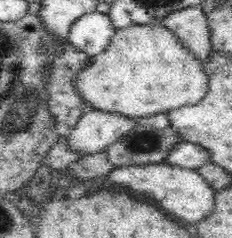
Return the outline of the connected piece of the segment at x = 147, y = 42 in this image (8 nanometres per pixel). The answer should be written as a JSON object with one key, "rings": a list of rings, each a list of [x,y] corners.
{"rings":[[[139,24],[116,31],[112,44],[104,54],[92,57],[92,65],[78,78],[78,91],[92,101],[97,110],[116,111],[124,115],[148,117],[158,112],[182,108],[202,102],[210,92],[210,73],[206,61],[190,49],[184,39],[165,24]]]}

